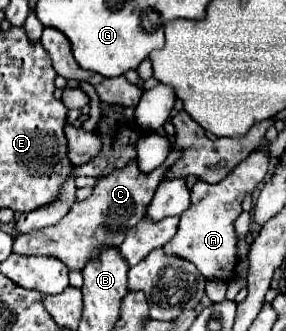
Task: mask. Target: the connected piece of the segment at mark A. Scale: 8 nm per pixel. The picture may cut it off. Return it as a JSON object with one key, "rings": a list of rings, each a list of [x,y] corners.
{"rings":[[[252,152],[238,168],[216,184],[198,180],[192,186],[192,202],[186,212],[180,214],[180,224],[174,240],[164,246],[166,254],[176,254],[198,266],[206,278],[232,278],[236,266],[236,234],[234,220],[242,214],[242,200],[264,180],[268,172],[268,156],[264,152]]]}

